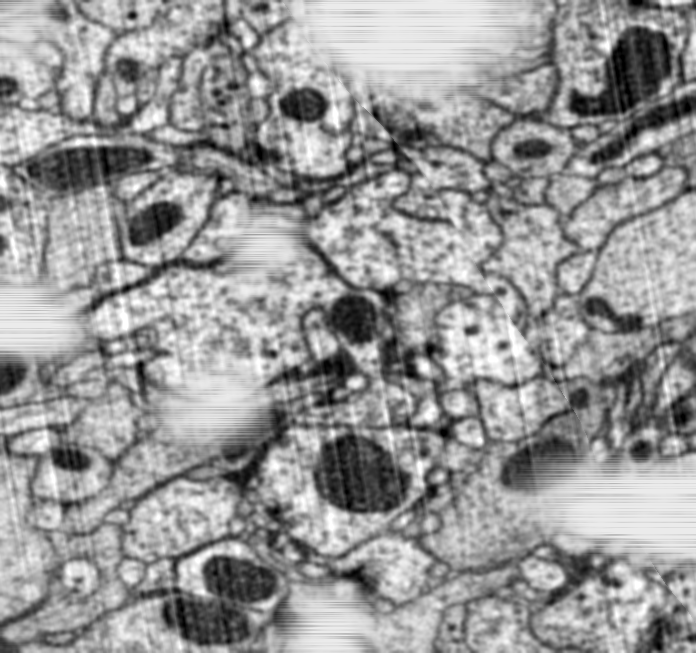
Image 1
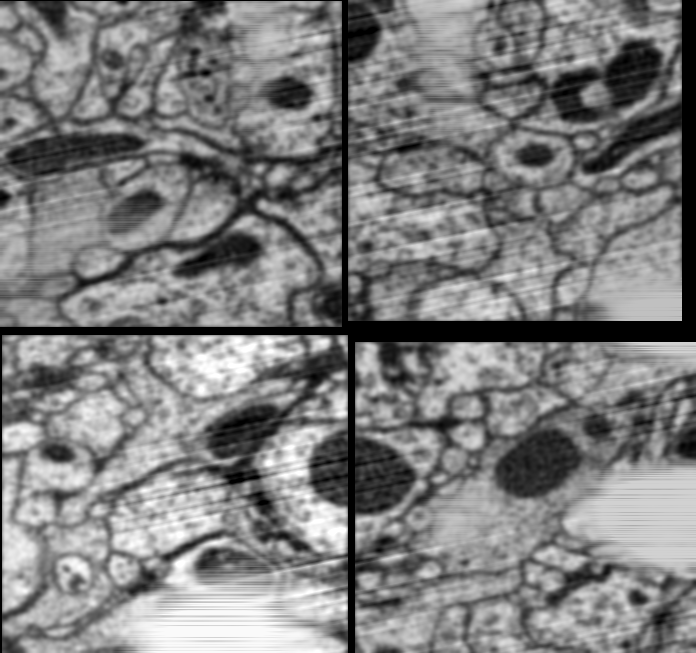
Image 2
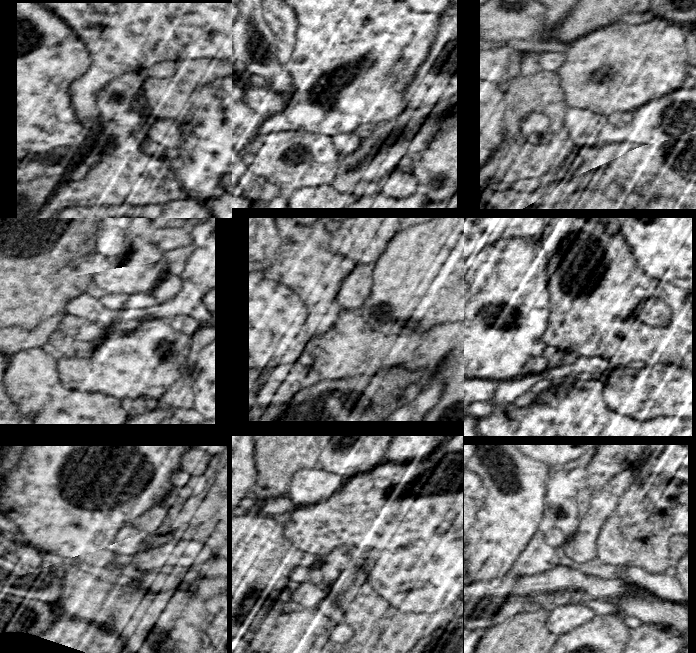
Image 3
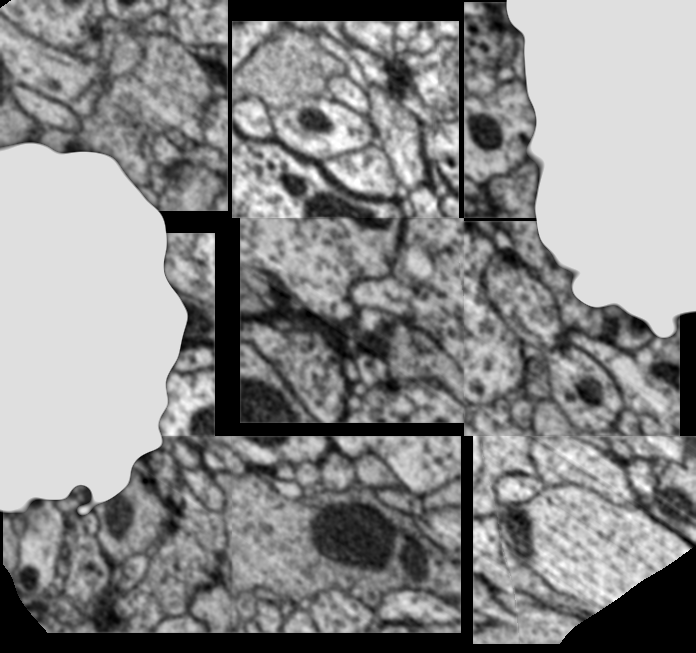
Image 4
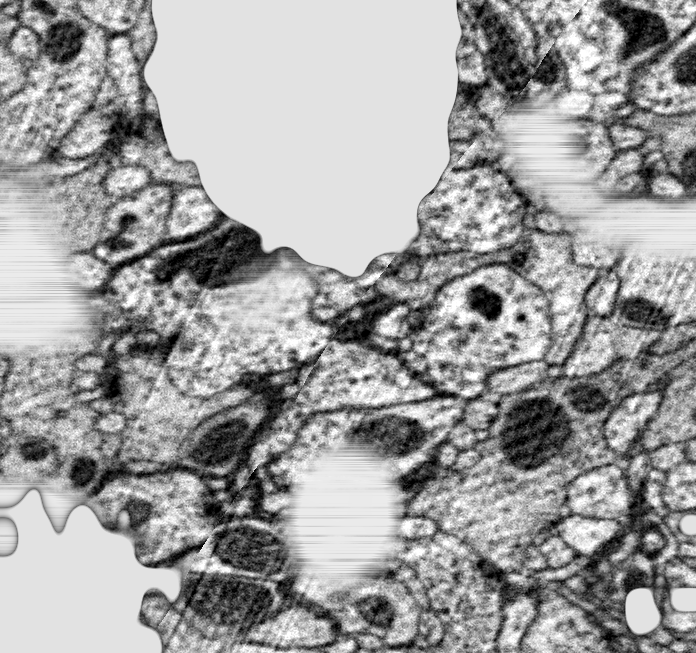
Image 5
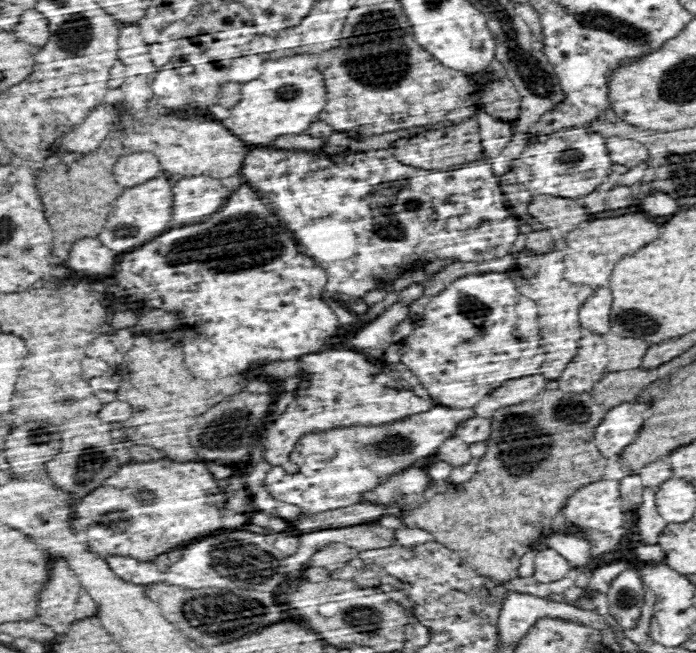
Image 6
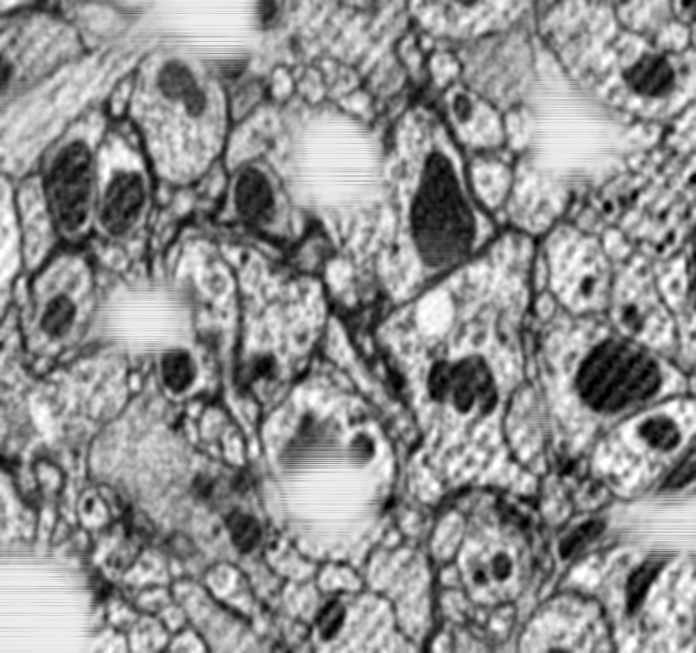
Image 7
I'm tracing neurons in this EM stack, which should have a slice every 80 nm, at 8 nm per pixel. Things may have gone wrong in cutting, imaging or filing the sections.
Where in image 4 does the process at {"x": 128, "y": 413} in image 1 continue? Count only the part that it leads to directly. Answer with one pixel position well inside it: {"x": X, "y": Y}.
{"x": 168, "y": 89}

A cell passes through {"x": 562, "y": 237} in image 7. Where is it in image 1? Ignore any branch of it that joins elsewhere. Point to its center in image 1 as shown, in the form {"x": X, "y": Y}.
{"x": 311, "y": 58}

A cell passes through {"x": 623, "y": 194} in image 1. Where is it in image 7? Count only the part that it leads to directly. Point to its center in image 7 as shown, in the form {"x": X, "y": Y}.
{"x": 402, "y": 575}

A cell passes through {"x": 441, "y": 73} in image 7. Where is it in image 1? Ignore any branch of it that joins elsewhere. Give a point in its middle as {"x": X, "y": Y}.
{"x": 113, "y": 277}

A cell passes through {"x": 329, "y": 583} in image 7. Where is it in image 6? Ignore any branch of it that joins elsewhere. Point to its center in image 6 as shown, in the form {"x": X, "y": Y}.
{"x": 595, "y": 313}

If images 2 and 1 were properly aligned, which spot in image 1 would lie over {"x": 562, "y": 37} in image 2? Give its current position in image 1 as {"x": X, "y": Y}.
{"x": 567, "y": 29}

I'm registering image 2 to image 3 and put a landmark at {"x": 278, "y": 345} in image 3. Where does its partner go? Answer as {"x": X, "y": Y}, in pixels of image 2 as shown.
{"x": 518, "y": 369}

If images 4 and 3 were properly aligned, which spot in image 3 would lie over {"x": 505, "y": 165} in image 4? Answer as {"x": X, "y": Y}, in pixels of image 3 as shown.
{"x": 536, "y": 319}

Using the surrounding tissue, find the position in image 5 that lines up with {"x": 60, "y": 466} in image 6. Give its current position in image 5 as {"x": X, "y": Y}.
{"x": 51, "y": 478}

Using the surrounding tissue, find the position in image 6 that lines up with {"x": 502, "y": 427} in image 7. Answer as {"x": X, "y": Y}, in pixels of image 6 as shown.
{"x": 436, "y": 165}

